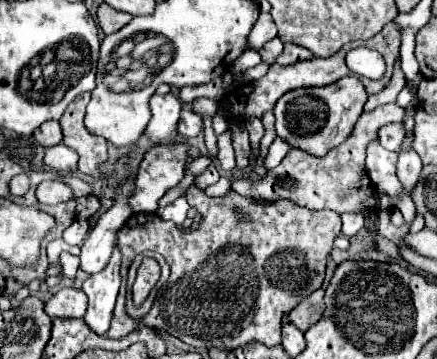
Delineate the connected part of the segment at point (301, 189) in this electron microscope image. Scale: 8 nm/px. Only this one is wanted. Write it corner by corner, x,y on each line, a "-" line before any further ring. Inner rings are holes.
387,104
379,106
369,114
361,114
359,122
355,124
353,134
343,142
341,146
327,152
327,156
317,158
307,152
301,152
299,148
291,148
291,152
281,160
281,164
273,170
269,170
263,178
251,180
251,178
237,178
231,182
231,190
235,190
241,196
247,198
263,198
269,202
275,200
289,200
301,208
309,210
333,210
333,212
361,212
365,218
377,218
377,196
375,186
371,184
367,172
365,172
365,150
367,144
377,138
377,130
391,122
403,122
405,110
399,104
-
373,206
371,212
365,208

